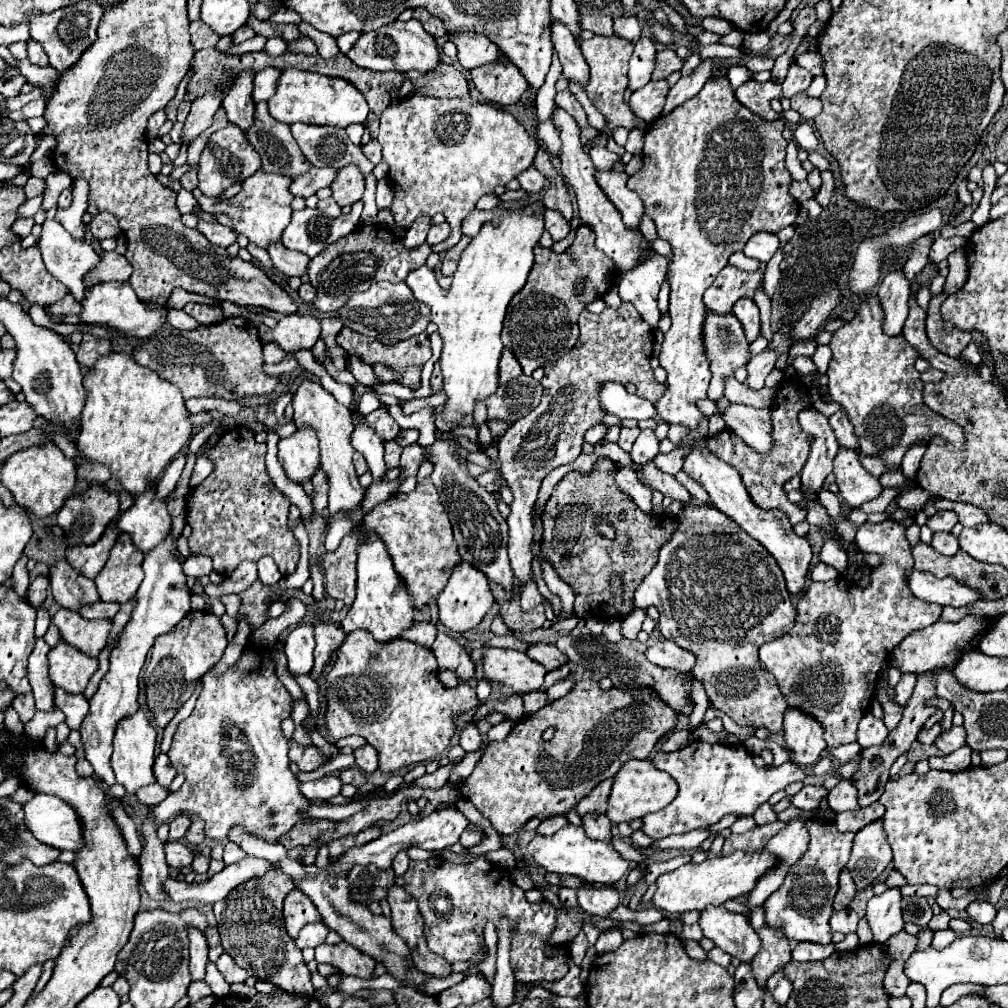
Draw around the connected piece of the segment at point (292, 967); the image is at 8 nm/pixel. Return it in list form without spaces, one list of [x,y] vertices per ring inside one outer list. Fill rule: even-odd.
[[[270,870],[262,878],[254,878],[236,886],[224,900],[218,900],[214,904],[214,916],[224,950],[236,960],[240,968],[248,972],[248,976],[272,982],[294,996],[314,996],[310,970],[302,958],[302,950],[296,948],[294,940],[284,928],[282,902],[292,890],[294,884],[284,872]]]

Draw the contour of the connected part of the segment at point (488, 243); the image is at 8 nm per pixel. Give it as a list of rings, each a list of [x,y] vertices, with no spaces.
[[[514,208],[508,214],[494,216],[480,228],[462,252],[448,290],[438,286],[434,270],[426,264],[408,274],[406,284],[412,288],[416,300],[422,300],[432,308],[432,322],[438,326],[444,340],[440,356],[444,392],[448,396],[448,402],[444,404],[444,422],[460,422],[460,418],[472,414],[476,400],[484,400],[496,392],[498,362],[502,352],[500,332],[506,308],[514,294],[518,294],[526,284],[528,272],[534,264],[532,250],[542,232],[542,214],[524,214],[522,208]]]

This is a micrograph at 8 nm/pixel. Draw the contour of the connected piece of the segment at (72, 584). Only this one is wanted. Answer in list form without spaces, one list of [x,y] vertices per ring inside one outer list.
[[[56,560],[50,564],[48,580],[52,596],[62,608],[78,610],[80,606],[98,602],[94,580],[78,574],[70,564],[66,564],[66,560]]]

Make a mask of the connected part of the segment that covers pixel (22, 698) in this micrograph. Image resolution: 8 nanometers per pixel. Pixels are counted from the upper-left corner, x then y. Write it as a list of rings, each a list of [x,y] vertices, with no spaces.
[[[28,692],[28,694],[18,694],[18,696],[14,698],[14,702],[12,702],[12,708],[20,714],[20,720],[22,720],[22,722],[28,722],[28,720],[34,716],[34,712],[36,712],[32,692]]]

